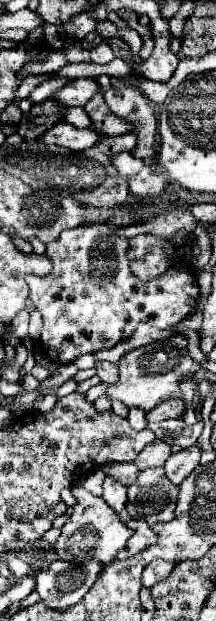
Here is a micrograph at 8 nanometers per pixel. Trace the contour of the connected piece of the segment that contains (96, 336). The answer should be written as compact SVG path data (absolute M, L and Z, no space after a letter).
M116 209L114 217L106 225L96 223L96 225L88 225L88 227L74 227L74 229L64 231L58 239L46 243L46 255L52 259L54 269L52 269L52 273L48 273L44 277L30 275L26 283L30 287L30 301L42 313L44 327L42 327L40 345L42 345L46 357L52 359L52 363L72 363L80 355L110 349L120 339L130 337L132 331L136 329L136 323L140 323L140 321L152 323L160 329L168 329L168 327L172 329L186 315L190 315L196 309L200 289L198 289L196 277L192 273L188 273L186 265L176 263L162 277L152 279L152 281L138 281L130 273L128 259L126 259L128 239L120 239L120 237L112 235L112 229L130 225L132 219L134 219L134 213L130 209Z

